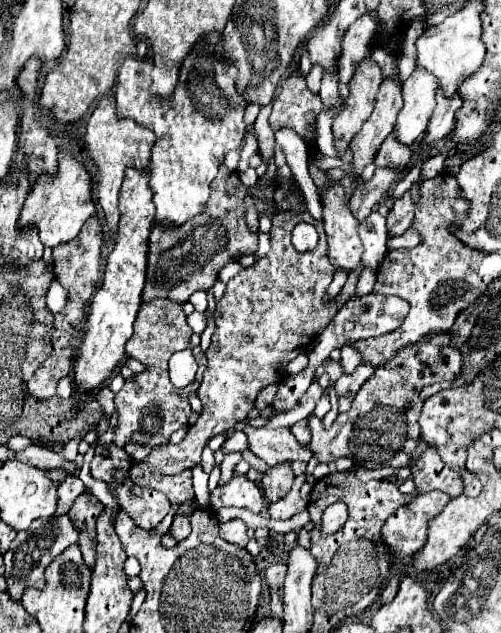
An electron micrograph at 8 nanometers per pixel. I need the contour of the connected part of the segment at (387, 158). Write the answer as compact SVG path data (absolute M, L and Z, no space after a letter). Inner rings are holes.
M391 134L381 144L377 158L375 158L375 166L377 168L395 168L395 170L403 172L407 168L407 164L411 162L411 156L413 156L413 150L401 148L401 144L397 144L393 140L393 134Z

